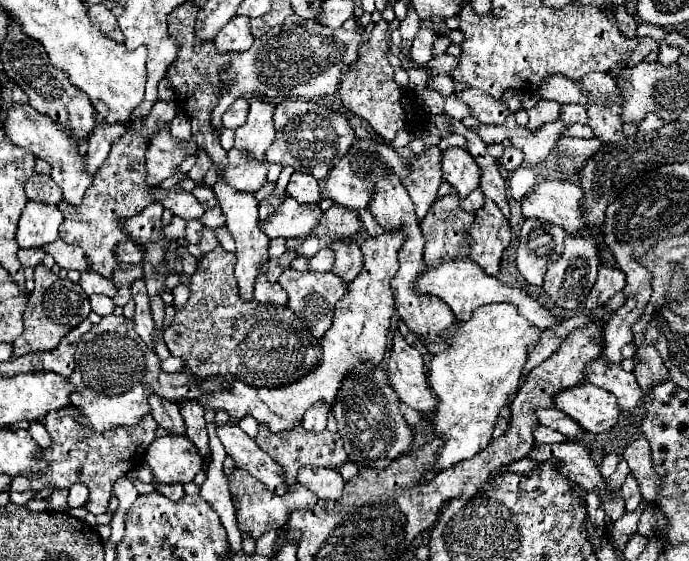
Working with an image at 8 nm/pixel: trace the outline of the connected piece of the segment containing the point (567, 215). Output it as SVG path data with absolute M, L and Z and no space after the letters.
M545 181L537 185L531 193L521 199L523 217L547 219L555 225L561 225L567 233L579 235L585 229L579 199L583 197L579 185L571 181Z

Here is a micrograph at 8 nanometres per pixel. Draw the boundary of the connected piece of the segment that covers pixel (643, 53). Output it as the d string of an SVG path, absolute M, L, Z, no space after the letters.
M639 37L639 39L637 39L637 47L633 49L633 53L631 53L629 61L627 61L627 67L633 67L633 65L641 63L649 53L653 53L653 51L657 51L657 49L659 49L659 43L657 43L657 41L653 41L653 39L649 39L649 37Z

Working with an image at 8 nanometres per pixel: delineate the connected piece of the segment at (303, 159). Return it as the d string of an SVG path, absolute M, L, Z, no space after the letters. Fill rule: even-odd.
M299 99L283 101L275 107L273 121L275 121L277 135L273 145L265 153L267 161L291 165L295 171L307 171L317 181L327 177L327 173L349 151L355 139L353 129L349 129L349 123L345 121L345 117L337 117L337 113L333 113L325 105L319 105L313 101L299 101Z

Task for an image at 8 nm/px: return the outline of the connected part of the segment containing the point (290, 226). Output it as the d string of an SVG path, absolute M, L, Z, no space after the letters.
M285 199L285 203L271 215L261 229L273 237L307 237L321 221L323 211L319 205L301 205L295 199Z

